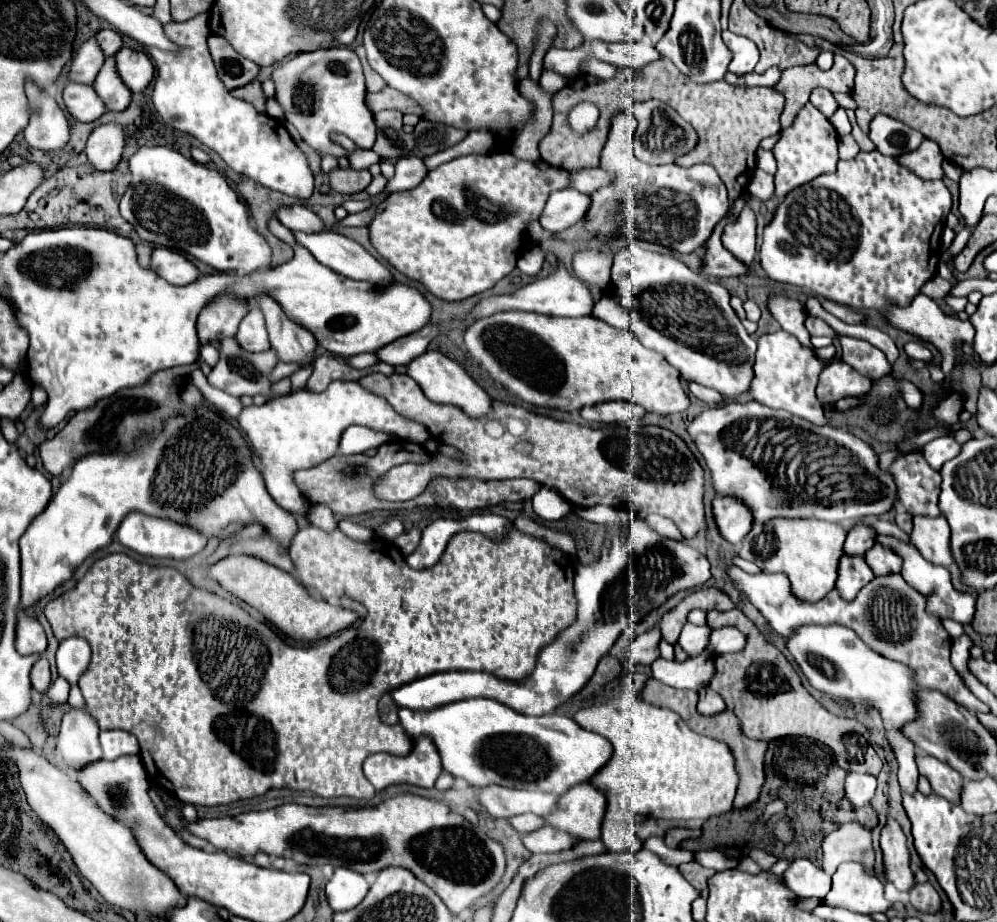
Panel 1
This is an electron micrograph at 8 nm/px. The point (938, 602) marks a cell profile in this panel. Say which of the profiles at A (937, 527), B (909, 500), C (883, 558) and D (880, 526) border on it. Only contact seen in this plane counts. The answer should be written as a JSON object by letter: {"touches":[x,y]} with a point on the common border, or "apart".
{"A":{"touches":[945,569]},"B":"apart","C":{"touches":[893,550]},"D":{"touches":[895,537]}}

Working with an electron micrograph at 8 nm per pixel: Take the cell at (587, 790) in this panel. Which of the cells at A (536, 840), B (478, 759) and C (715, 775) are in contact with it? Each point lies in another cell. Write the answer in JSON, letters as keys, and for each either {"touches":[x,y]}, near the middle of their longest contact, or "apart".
{"A":{"touches":[564,830]},"B":{"touches":[574,784]},"C":{"touches":[602,792]}}

